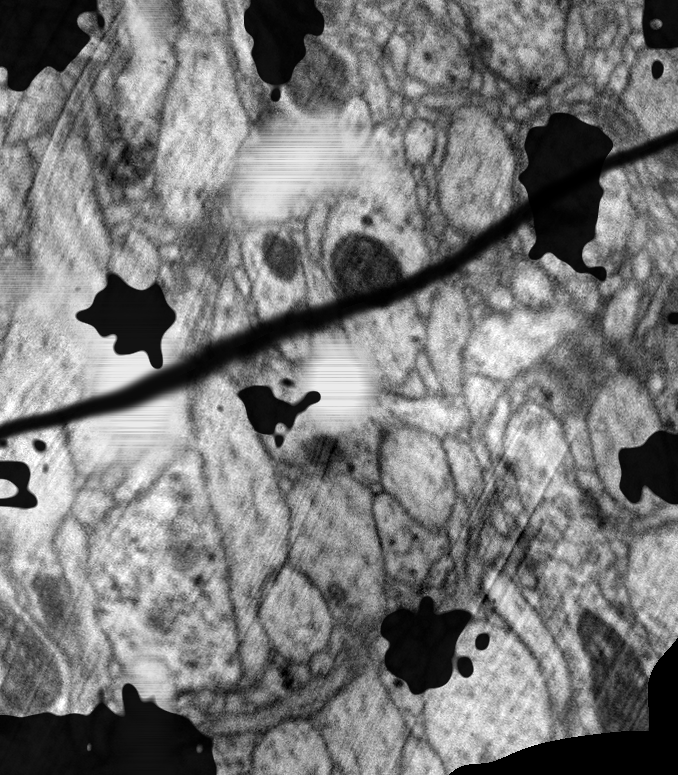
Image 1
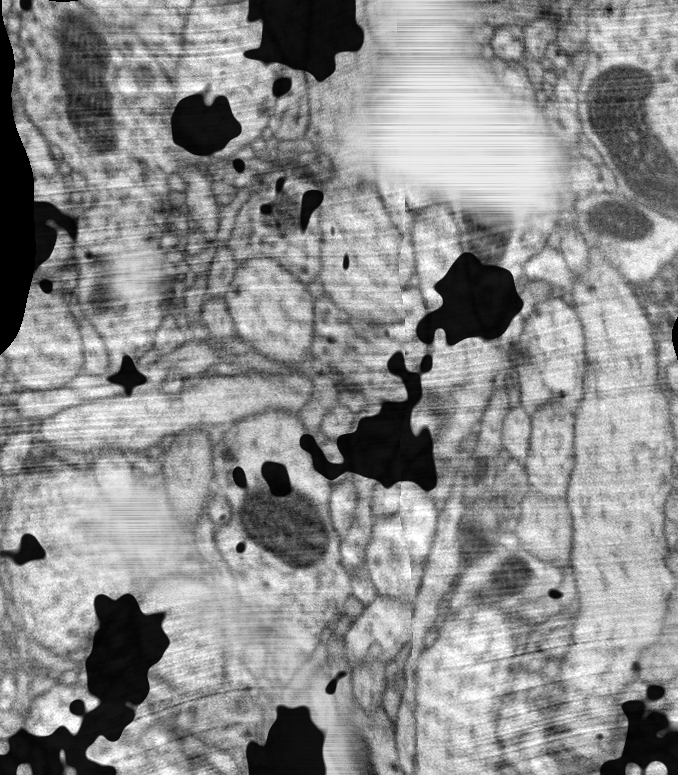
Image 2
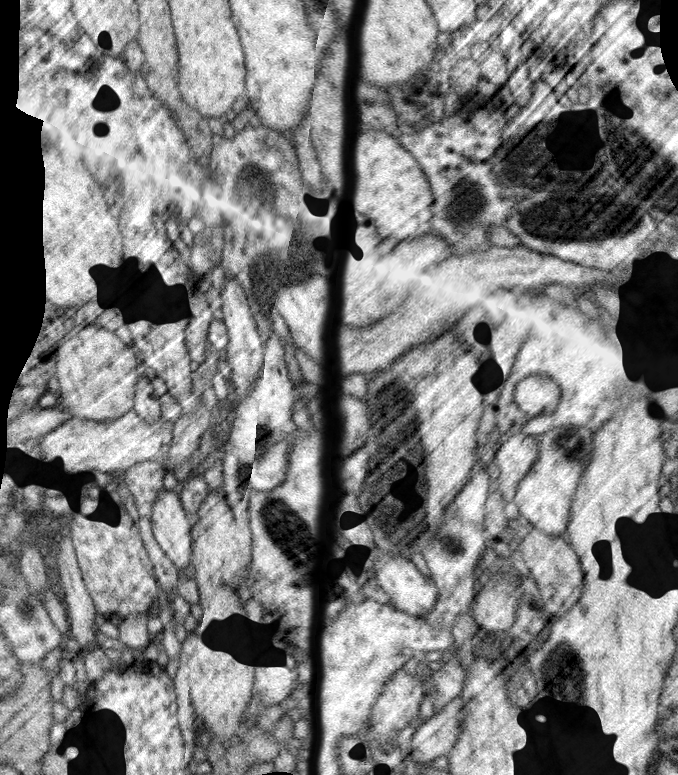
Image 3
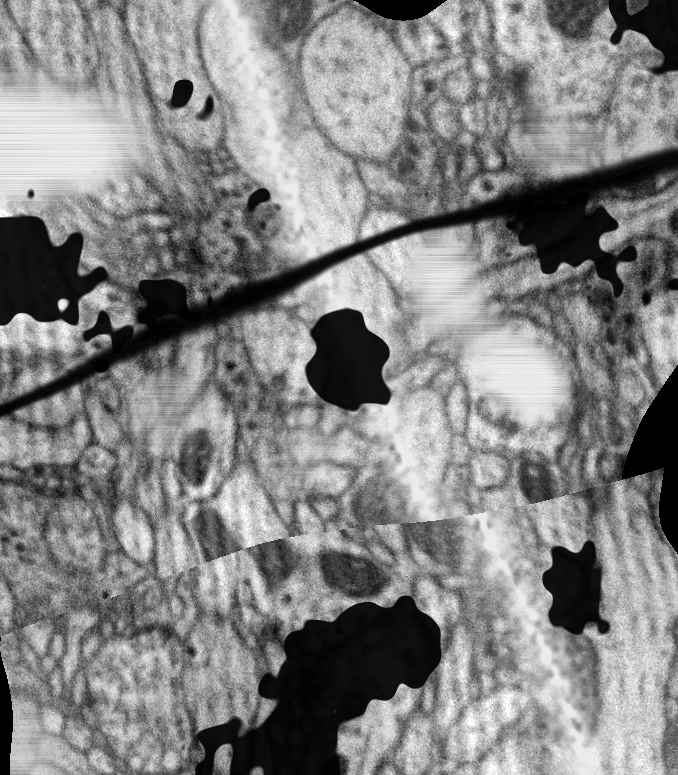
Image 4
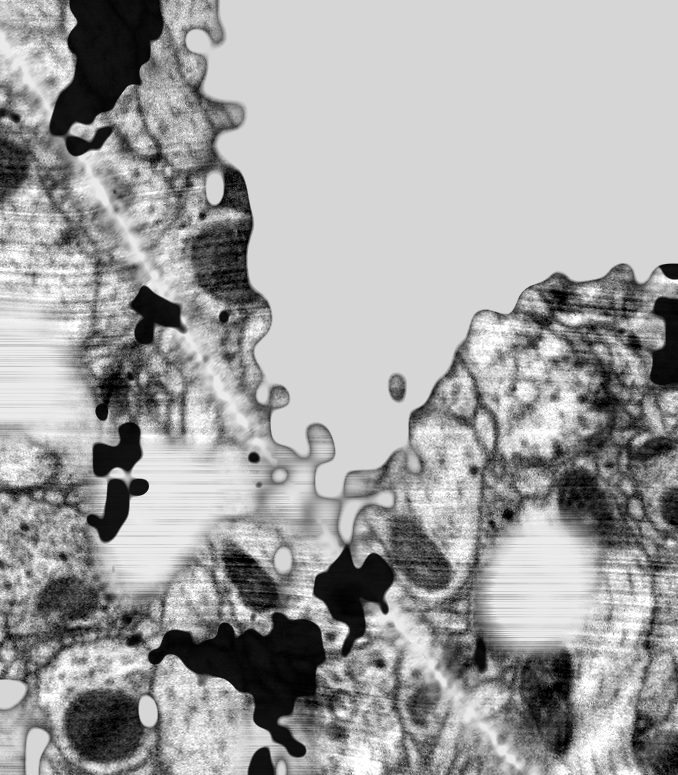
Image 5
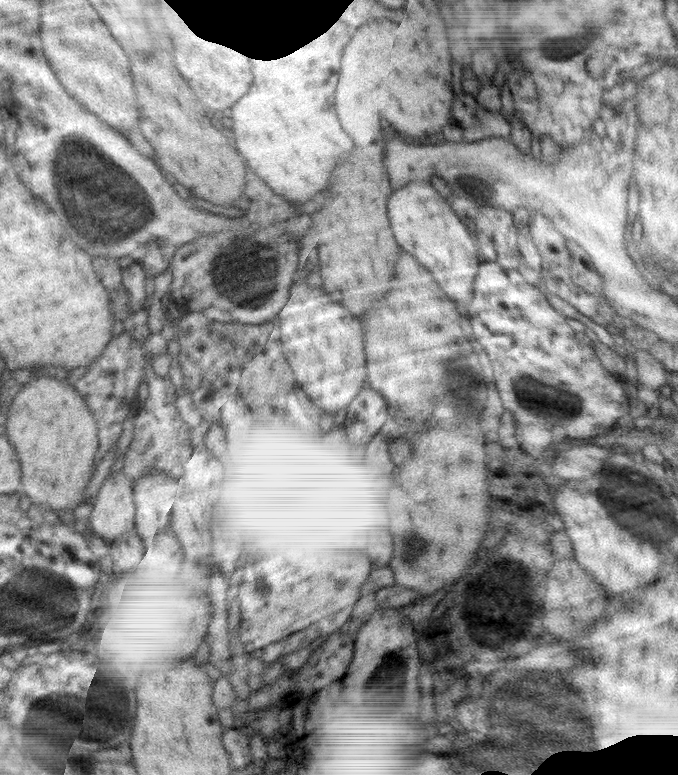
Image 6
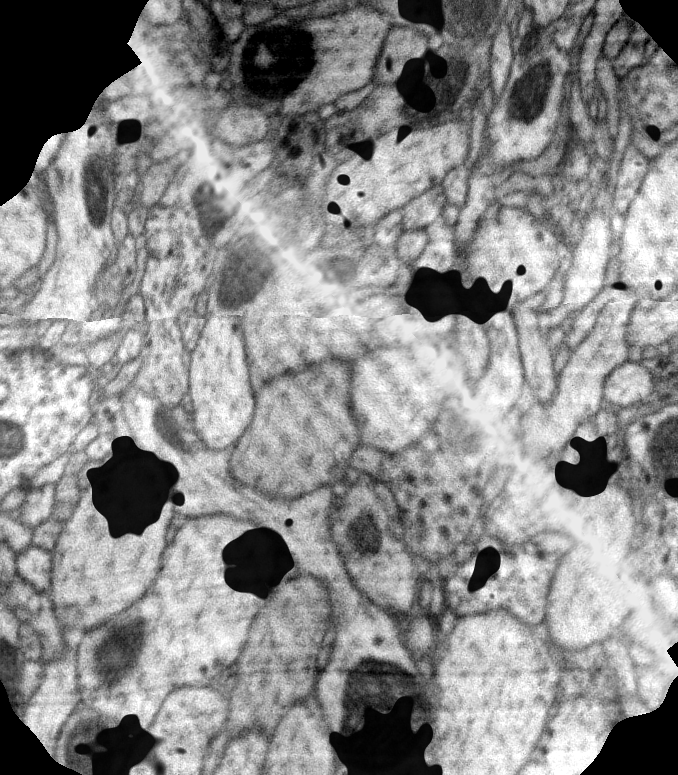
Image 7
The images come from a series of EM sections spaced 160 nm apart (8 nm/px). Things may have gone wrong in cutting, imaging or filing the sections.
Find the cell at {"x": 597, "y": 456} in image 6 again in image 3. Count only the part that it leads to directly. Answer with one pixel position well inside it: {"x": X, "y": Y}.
{"x": 516, "y": 455}

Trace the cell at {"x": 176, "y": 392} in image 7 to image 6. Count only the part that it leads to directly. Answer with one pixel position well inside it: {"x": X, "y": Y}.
{"x": 495, "y": 231}

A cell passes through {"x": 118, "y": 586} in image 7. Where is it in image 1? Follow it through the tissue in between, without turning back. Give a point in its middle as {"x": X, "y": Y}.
{"x": 293, "y": 770}

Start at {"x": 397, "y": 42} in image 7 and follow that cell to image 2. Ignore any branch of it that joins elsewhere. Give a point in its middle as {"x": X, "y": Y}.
{"x": 544, "y": 530}

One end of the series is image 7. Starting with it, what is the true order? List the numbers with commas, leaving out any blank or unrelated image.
7, 6, 5, 4, 3, 2, 1

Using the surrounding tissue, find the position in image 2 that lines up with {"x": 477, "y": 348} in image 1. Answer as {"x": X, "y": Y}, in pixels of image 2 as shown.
{"x": 170, "y": 411}

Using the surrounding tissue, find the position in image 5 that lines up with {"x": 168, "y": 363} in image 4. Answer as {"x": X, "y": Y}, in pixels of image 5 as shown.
{"x": 179, "y": 380}

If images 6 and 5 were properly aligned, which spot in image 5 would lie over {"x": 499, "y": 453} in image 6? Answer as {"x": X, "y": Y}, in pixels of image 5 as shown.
{"x": 485, "y": 481}

